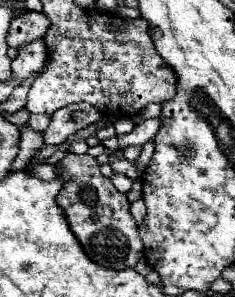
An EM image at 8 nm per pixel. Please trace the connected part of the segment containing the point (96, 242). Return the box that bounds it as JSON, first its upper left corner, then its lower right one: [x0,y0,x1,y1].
[56,154,144,270]

